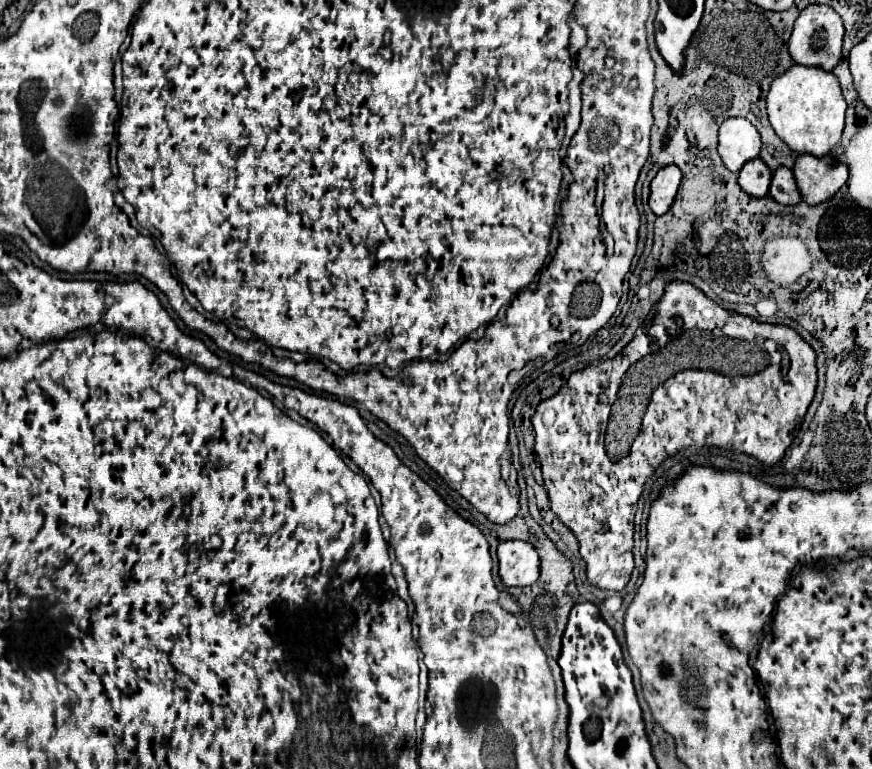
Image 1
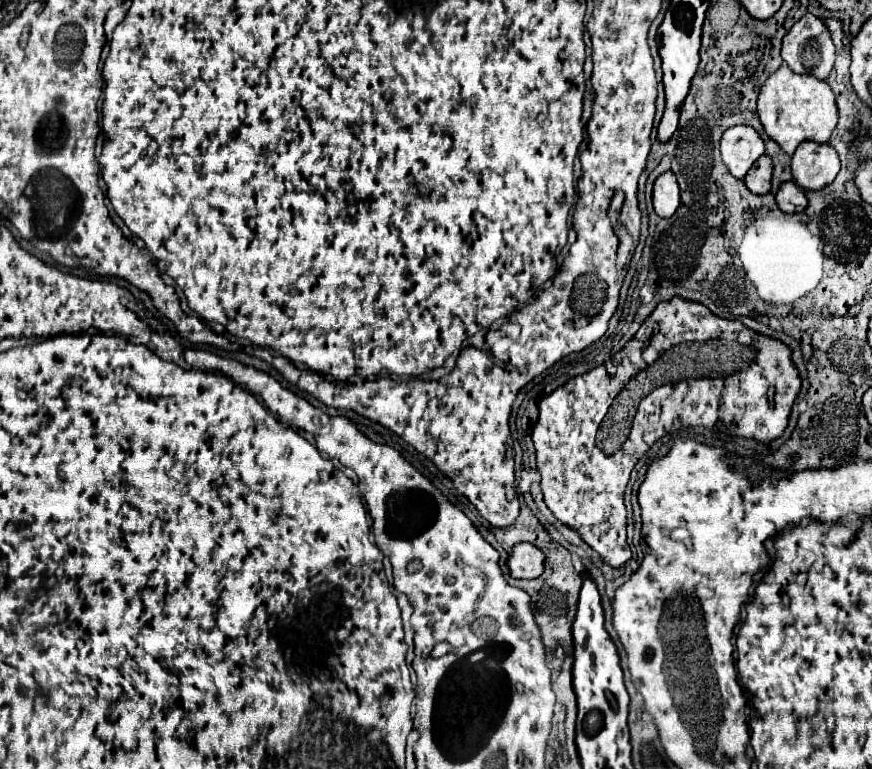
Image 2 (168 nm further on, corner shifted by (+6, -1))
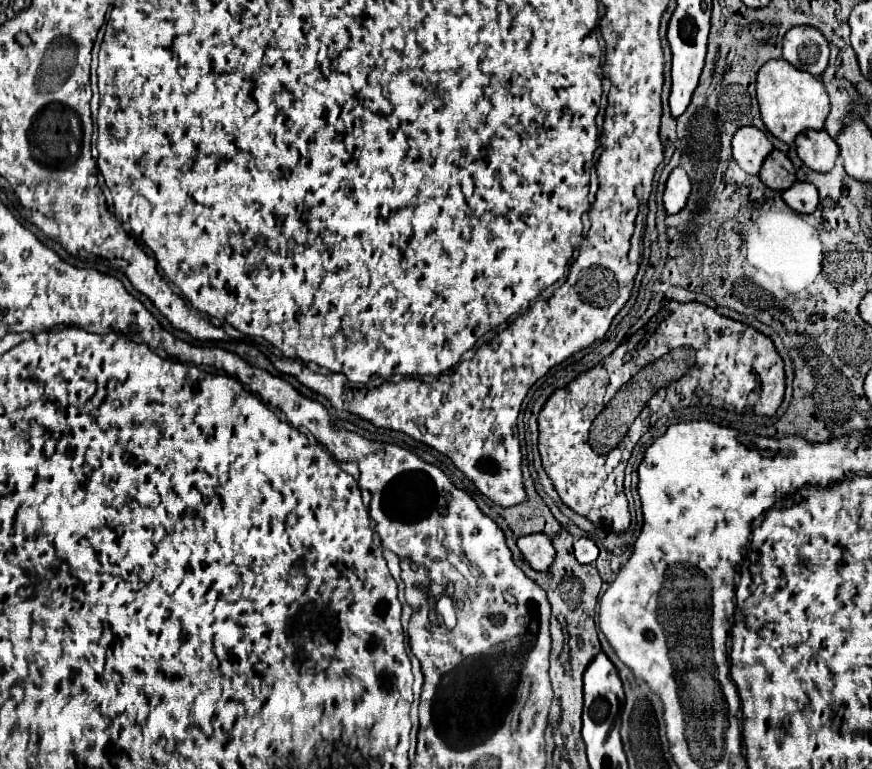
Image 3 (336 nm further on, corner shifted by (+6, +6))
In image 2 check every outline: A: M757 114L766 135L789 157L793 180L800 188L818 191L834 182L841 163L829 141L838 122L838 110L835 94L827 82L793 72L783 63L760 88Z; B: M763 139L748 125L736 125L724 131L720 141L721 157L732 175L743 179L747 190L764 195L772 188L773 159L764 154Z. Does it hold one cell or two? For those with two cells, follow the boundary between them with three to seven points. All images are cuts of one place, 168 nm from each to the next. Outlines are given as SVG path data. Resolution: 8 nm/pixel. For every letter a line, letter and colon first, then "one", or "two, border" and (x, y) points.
A: two, border (828, 143), (805, 140), (788, 156)
B: two, border (763, 153), (751, 166), (742, 178)

